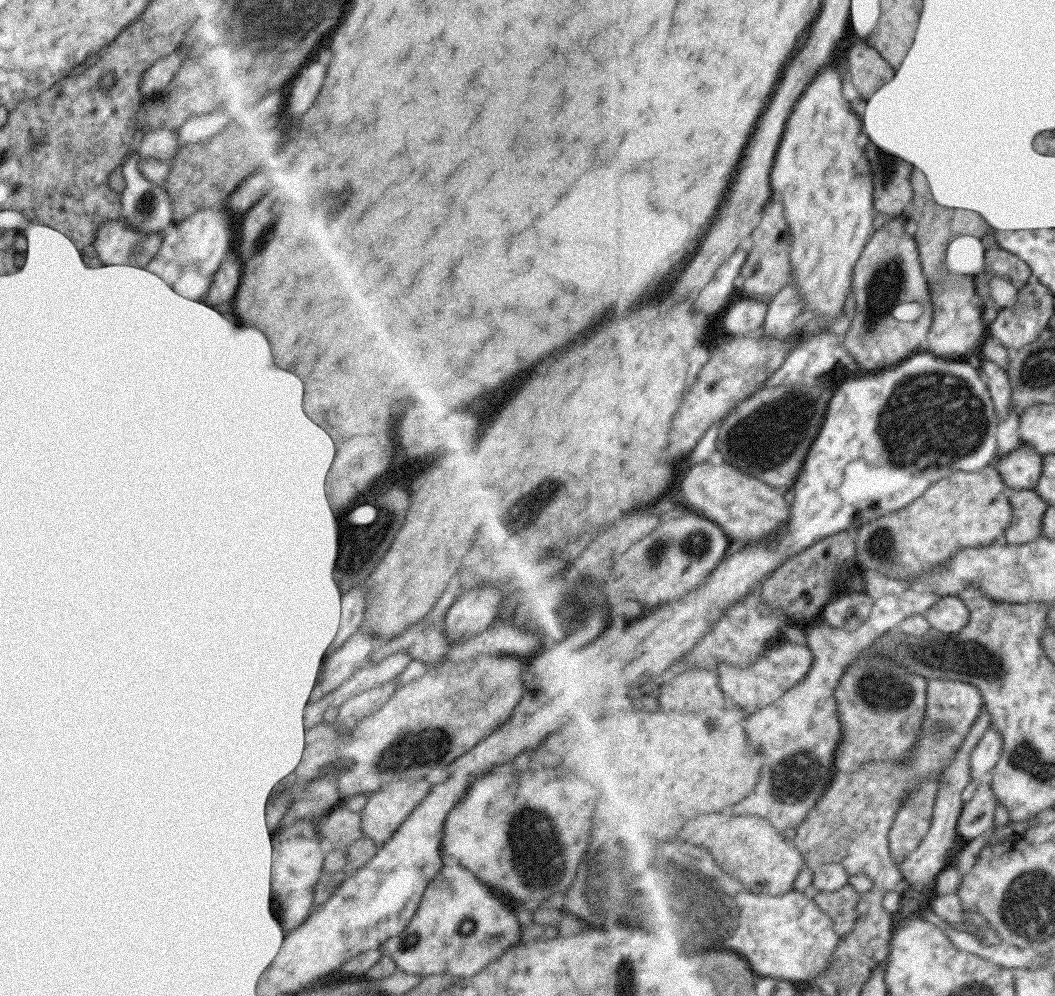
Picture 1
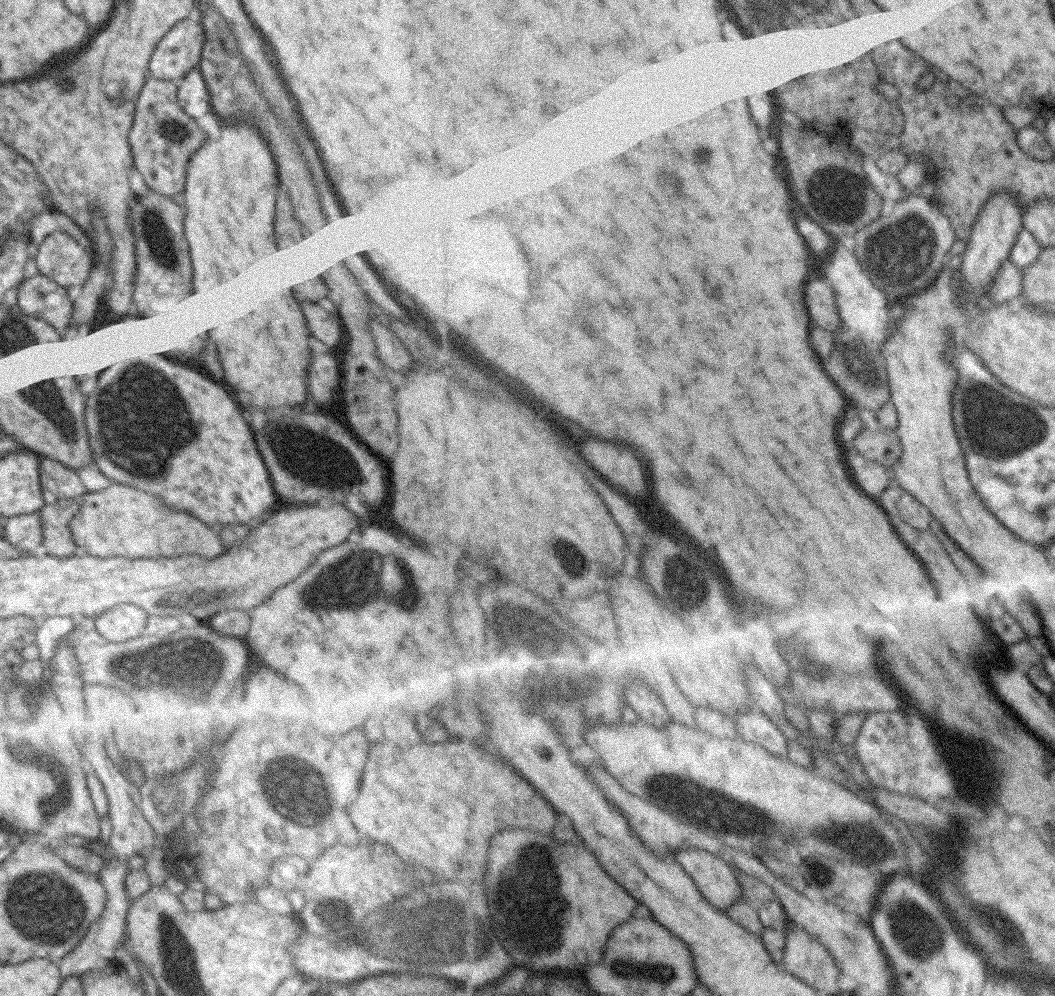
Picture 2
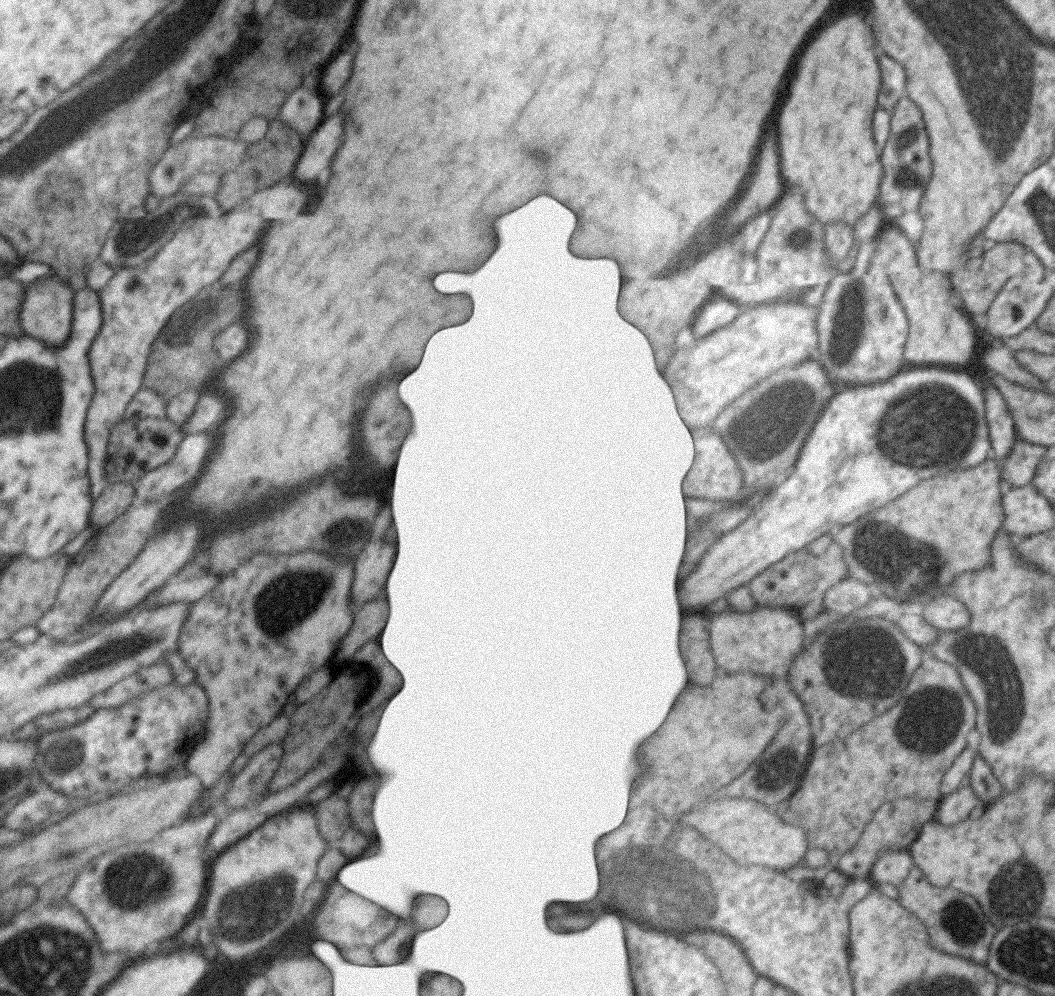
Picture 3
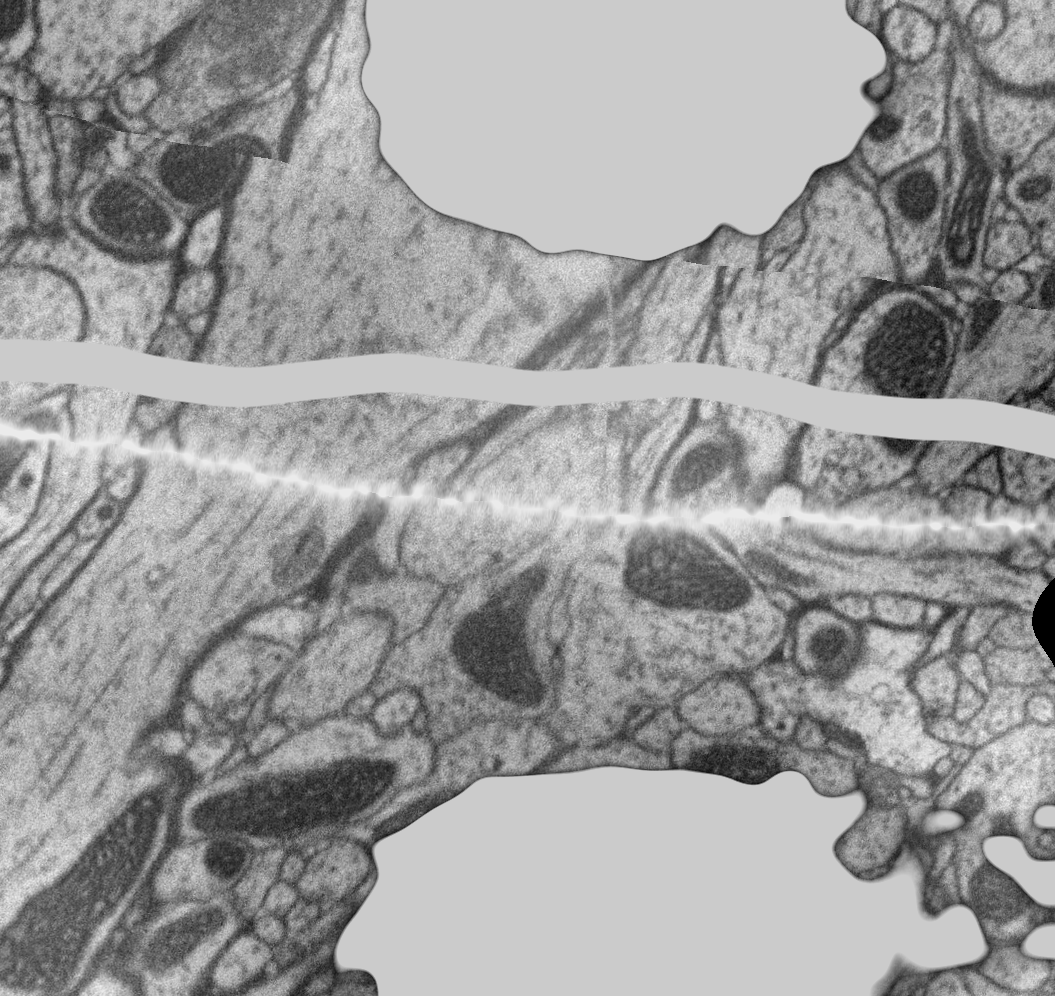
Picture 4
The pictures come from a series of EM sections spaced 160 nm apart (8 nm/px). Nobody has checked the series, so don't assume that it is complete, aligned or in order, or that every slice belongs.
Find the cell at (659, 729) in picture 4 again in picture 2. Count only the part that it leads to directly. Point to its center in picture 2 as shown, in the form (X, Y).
(388, 719)

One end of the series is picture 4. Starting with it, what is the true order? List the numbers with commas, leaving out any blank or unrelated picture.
4, 2, 1, 3

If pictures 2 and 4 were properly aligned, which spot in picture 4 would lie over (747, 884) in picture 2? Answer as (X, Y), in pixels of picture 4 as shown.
(308, 863)

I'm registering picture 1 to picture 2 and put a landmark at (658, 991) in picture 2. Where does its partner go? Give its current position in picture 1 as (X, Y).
(423, 948)

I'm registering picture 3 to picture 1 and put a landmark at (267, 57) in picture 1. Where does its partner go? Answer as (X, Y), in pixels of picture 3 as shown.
(280, 50)

